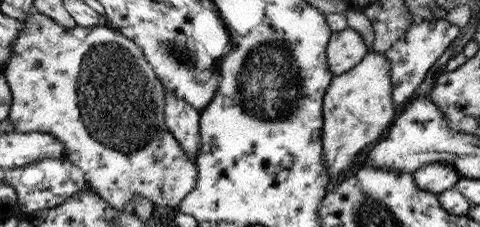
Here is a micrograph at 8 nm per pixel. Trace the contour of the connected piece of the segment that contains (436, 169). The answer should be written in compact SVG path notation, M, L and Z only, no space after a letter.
M428 163L412 173L419 189L440 194L451 189L460 178L458 171L448 163Z

